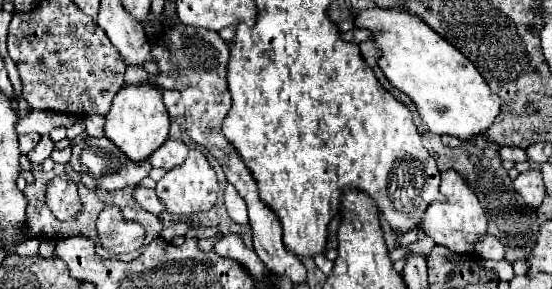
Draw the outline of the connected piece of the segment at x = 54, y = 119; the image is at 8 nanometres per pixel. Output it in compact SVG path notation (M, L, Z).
M31 111L27 117L21 117L17 121L17 135L23 133L39 133L39 135L49 135L51 129L55 127L71 127L77 121L75 115L67 115L67 113L57 113L51 111Z

